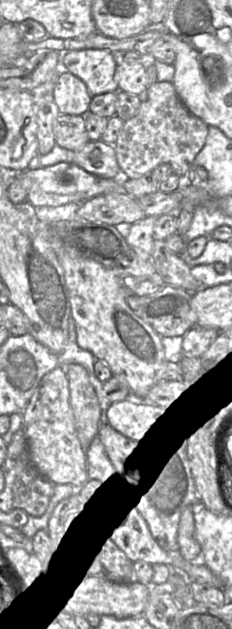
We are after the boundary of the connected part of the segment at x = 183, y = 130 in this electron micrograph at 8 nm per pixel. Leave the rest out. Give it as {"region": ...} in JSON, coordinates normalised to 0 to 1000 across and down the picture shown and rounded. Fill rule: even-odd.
{"region":[[[672,130],[638,137],[629,146],[634,157],[608,164],[591,183],[534,194],[491,229],[509,262],[560,285],[595,285],[681,262],[720,259],[737,262],[746,275],[784,283],[832,264],[841,250],[875,235],[901,200],[810,176],[741,130]]]}

